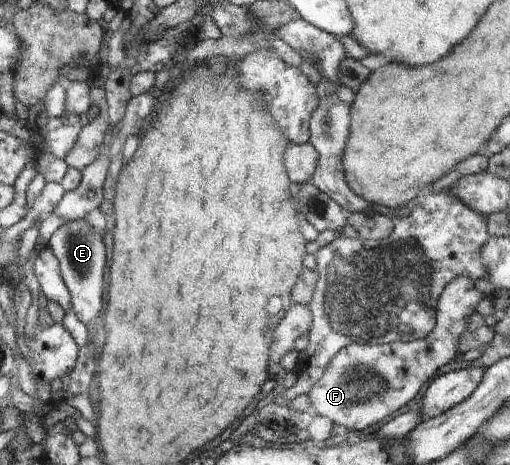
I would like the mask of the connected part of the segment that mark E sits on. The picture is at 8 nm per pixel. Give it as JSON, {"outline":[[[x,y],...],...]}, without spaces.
{"outline":[[[84,219],[69,221],[52,234],[48,244],[58,259],[61,277],[71,294],[71,308],[84,324],[96,322],[102,310],[102,284],[106,255],[103,239],[94,234]]]}

